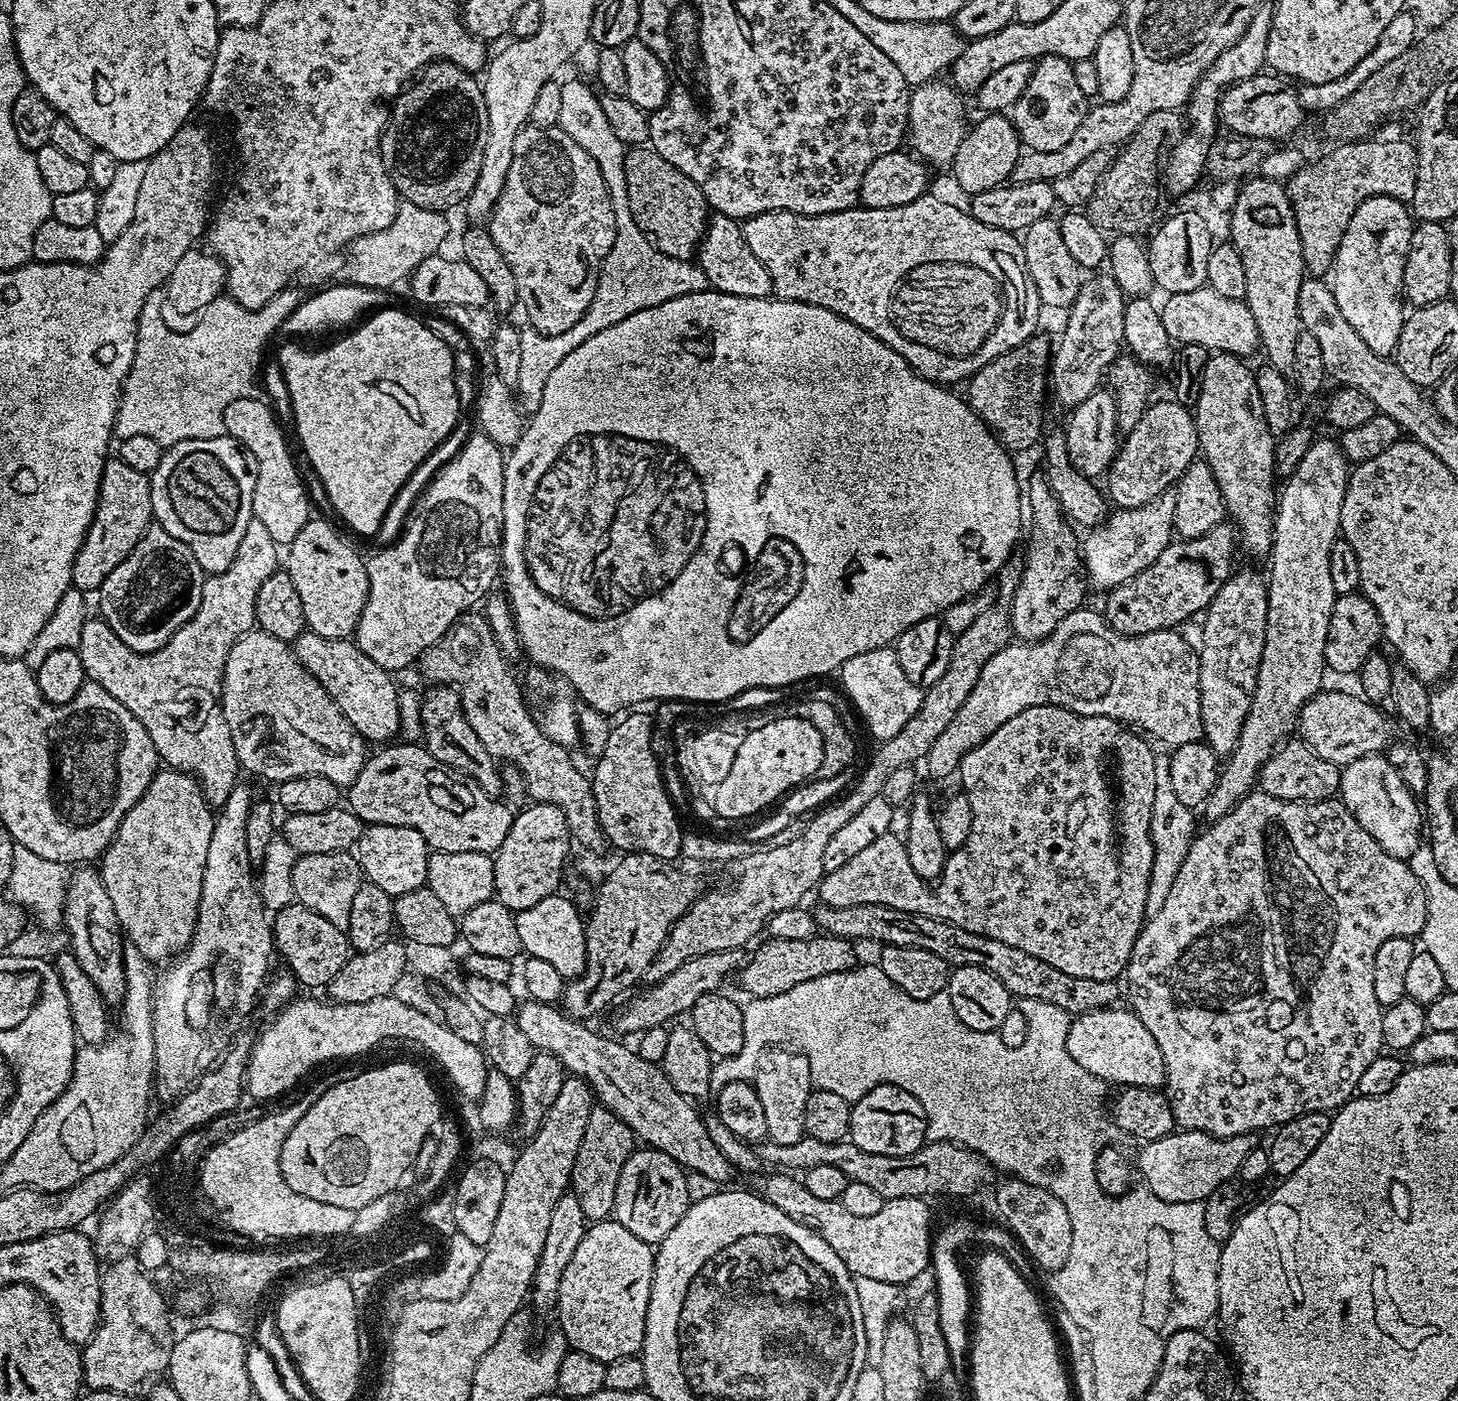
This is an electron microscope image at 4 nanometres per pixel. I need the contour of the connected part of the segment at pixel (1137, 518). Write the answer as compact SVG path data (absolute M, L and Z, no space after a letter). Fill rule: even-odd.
M1175 491L1158 494L1150 502L1135 510L1116 510L1103 524L1091 529L1082 540L1082 559L1089 585L1093 589L1111 590L1127 584L1140 572L1155 562L1158 554L1174 540Z

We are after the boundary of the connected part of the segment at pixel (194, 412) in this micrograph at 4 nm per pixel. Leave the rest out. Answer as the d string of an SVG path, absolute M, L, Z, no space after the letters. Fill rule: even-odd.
M289 286L284 291L278 293L270 302L266 302L266 306L261 308L244 308L237 300L232 299L227 294L217 296L214 302L210 302L204 307L203 312L199 313L196 325L189 332L175 332L170 325L164 321L164 308L166 309L166 301L163 291L157 290L149 294L146 302L142 306L142 314L138 318L138 330L136 331L136 349L134 350L134 358L132 365L128 370L128 377L124 379L124 383L120 390L120 404L116 407L116 427L115 435L120 440L126 438L134 438L134 434L142 434L142 438L154 438L154 442L165 446L171 446L178 442L186 442L187 440L209 440L210 438L218 438L225 435L224 430L224 411L226 406L230 406L230 402L234 402L238 398L246 398L247 396L256 396L256 371L260 368L260 351L268 344L268 339L277 331L278 333L284 327L284 321L302 301L301 294L295 292L295 287Z

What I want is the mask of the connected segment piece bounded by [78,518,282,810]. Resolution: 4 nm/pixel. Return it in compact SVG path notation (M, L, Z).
M252 519L246 526L246 534L242 534L242 542L238 542L238 554L234 554L234 562L226 566L226 570L213 572L202 586L202 602L198 602L198 610L194 610L194 618L186 622L162 646L153 652L135 652L110 630L110 626L102 618L89 618L82 626L79 654L82 658L85 677L91 683L102 686L106 694L111 694L146 726L146 734L150 734L150 742L154 742L157 757L164 760L169 769L185 772L200 785L206 802L213 809L220 809L230 798L230 790L238 782L236 775L242 769L238 762L238 754L234 754L234 738L230 738L230 726L224 717L224 706L220 695L224 689L224 667L226 658L234 646L247 632L256 628L256 599L262 582L270 578L270 574L278 571L278 563L282 560L281 549L270 538L266 526Z

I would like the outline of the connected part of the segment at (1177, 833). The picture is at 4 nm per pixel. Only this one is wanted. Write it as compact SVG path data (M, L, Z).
M1157 755L1154 762L1154 810L1150 814L1150 834L1154 846L1154 866L1150 874L1148 887L1148 901L1146 913L1151 914L1159 910L1166 894L1170 894L1170 886L1174 886L1174 878L1178 878L1178 870L1190 850L1194 837L1197 835L1196 820L1193 809L1182 806L1182 802L1174 794L1170 782L1170 762L1168 756Z

